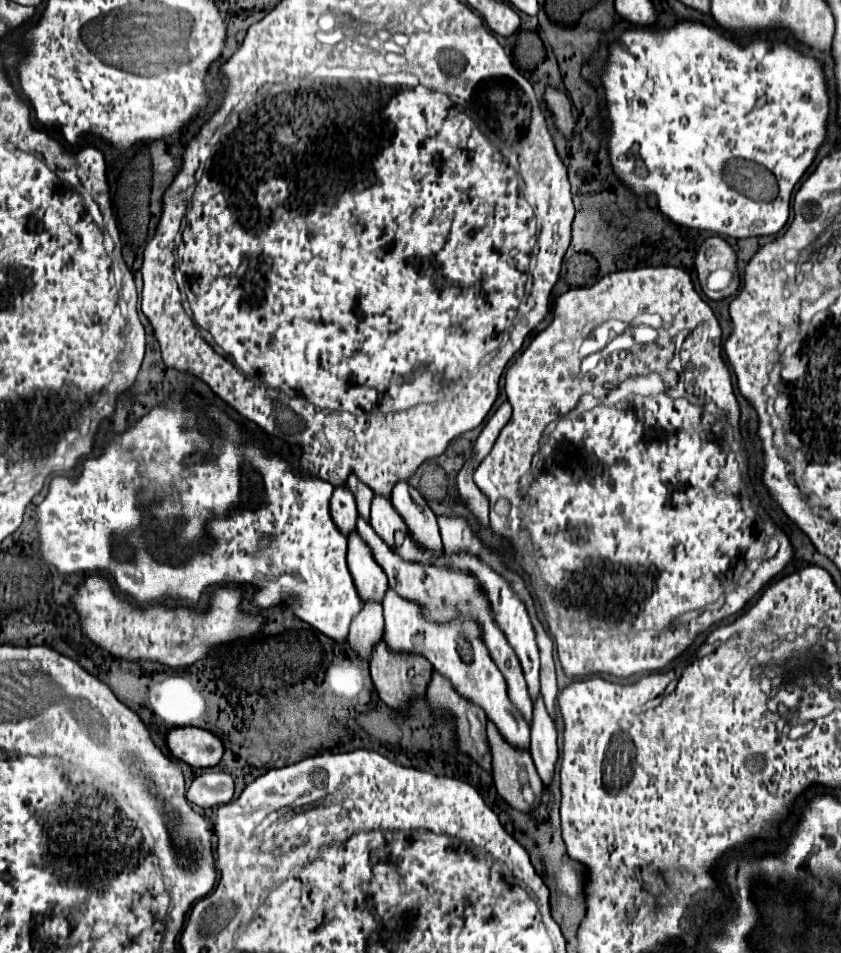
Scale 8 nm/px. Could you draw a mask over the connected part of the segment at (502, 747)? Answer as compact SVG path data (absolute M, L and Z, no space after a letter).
M490 720L486 726L486 734L492 752L492 776L498 794L512 808L528 812L532 806L522 796L520 772L526 772L526 780L536 794L536 804L540 802L540 794L542 794L542 780L534 768L530 748L514 748L512 744L508 744L502 738L502 734L494 728L494 724L490 724Z

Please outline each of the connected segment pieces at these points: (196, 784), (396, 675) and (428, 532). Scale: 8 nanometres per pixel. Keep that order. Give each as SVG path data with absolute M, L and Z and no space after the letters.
M210 770L194 778L188 788L188 800L200 808L212 808L230 802L234 796L234 780L230 774Z
M384 638L374 646L372 656L370 656L370 674L374 680L374 686L378 690L378 696L390 706L390 708L402 708L404 702L408 702L412 696L424 694L430 674L432 674L432 664L424 656L416 654L406 654L400 656L400 652L394 652L388 648Z
M398 482L394 484L392 504L398 510L398 514L404 518L404 522L408 524L408 532L414 536L414 540L422 544L426 550L440 554L442 540L438 532L436 514L430 510L424 496L408 482Z

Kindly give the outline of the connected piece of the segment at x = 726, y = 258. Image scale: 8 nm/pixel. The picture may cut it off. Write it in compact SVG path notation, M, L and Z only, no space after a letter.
M710 236L706 238L698 250L696 250L696 256L694 256L694 268L698 272L698 282L704 290L704 294L712 300L720 300L724 296L730 296L732 292L736 292L736 282L734 282L734 288L732 290L722 290L722 292L710 292L706 288L706 278L710 272L718 270L718 268L726 268L730 272L736 274L736 254L734 250L726 244L726 240L722 240L720 236Z

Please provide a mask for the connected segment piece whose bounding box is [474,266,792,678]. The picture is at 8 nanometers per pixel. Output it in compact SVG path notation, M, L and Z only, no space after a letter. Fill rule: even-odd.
M648 266L648 268L636 268L636 270L620 270L620 272L612 272L612 274L608 274L608 276L604 276L604 278L602 278L602 280L598 280L598 282L596 282L596 284L594 284L594 286L590 286L590 288L586 288L586 286L584 286L584 288L572 288L572 290L568 290L568 292L566 292L566 294L562 294L562 296L560 296L560 298L558 298L558 300L556 300L556 306L554 306L554 320L552 320L552 322L550 322L550 326L548 326L548 328L546 328L546 330L542 330L542 332L540 332L540 334L538 334L538 336L536 336L536 338L534 338L534 340L532 340L532 342L530 342L530 346L528 346L528 348L526 348L526 350L524 350L524 352L522 352L522 354L520 354L520 358L518 358L518 360L516 360L516 362L514 362L514 364L512 364L512 366L510 366L510 370L508 370L508 372L506 372L506 386L504 386L504 390L506 390L506 396L508 396L508 402L510 402L510 404L512 404L512 408L514 408L514 412L512 412L512 418L510 418L510 420L508 420L508 424L506 424L506 426L504 426L504 428L502 428L502 432L500 432L500 436L498 436L498 440L496 440L496 444L494 444L494 448L492 448L492 450L490 450L490 454L488 454L488 456L486 456L486 458L484 458L484 460L482 460L482 462L480 462L480 466L478 466L478 468L476 468L476 472L474 472L474 482L476 482L476 484L478 484L478 488L480 488L480 490L482 490L482 492L484 492L484 494L486 494L486 496L488 496L488 498L490 498L490 526L492 526L492 530L494 530L494 532L498 532L498 534L502 534L502 536L506 536L506 538L510 538L510 540L512 540L512 542L514 542L514 544L520 544L520 540L522 540L522 538L526 538L526 534L527 534L527 535L528 535L528 536L529 536L529 538L530 538L530 541L529 541L529 542L528 542L528 544L529 544L529 546L530 546L530 545L532 545L532 547L527 547L527 550L528 550L528 549L529 549L529 548L530 548L530 550L528 550L528 551L529 551L529 552L528 552L528 553L531 553L531 555L533 555L533 557L534 557L534 562L532 562L532 561L531 561L531 557L530 557L530 556L529 556L529 554L528 554L528 557L527 557L527 554L525 554L525 555L524 555L524 553L523 553L523 552L522 552L522 553L520 553L520 554L519 554L519 553L518 553L518 554L516 554L516 556L515 556L515 557L513 557L513 558L514 558L514 560L515 560L515 562L516 562L516 563L517 563L517 564L518 564L518 565L519 565L519 566L520 566L520 568L522 568L522 570L523 570L523 571L525 571L525 573L526 573L526 575L528 575L528 576L529 576L529 578L530 578L530 581L532 581L532 577L534 577L534 576L535 576L535 577L536 577L536 579L538 579L538 577L540 577L540 578L542 578L542 580L543 580L543 586L540 586L540 587L535 587L535 586L533 586L533 585L532 585L532 583L531 583L531 587L532 587L532 591L533 591L533 592L534 592L534 594L535 594L535 596L536 596L536 598L537 598L537 600L538 600L538 601L539 601L539 603L540 603L540 604L541 604L541 607L542 607L542 610L543 610L543 612L544 612L544 614L546 614L546 615L544 615L544 616L545 616L545 619L546 619L546 622L547 622L547 624L548 624L548 626L550 626L550 632L552 632L552 636L554 636L554 642L556 642L556 648L558 648L558 658L560 658L560 662L562 662L562 668L564 668L564 672L566 672L566 674L568 674L568 676L590 676L590 674L602 674L602 672L606 672L606 674L614 674L614 676L620 676L620 678L628 678L628 676L632 676L632 674L646 674L646 672L656 672L656 670L660 670L660 668L664 668L664 666L666 666L666 664L668 664L668 662L672 662L672 660L674 660L674 658L676 658L676 656L678 656L678 654L680 654L680 652L684 652L684 650L686 650L686 648L688 648L688 646L690 646L690 644L692 644L692 640L694 640L694 636L696 636L696 634L698 634L698 632L704 632L704 631L706 631L706 630L707 630L707 629L708 629L708 628L709 628L709 627L710 627L710 626L712 626L712 625L714 625L714 624L718 624L718 623L720 623L720 622L721 622L721 621L723 621L723 620L724 620L724 618L728 618L728 616L732 616L732 614L736 614L736 612L738 612L738 610L740 610L740 608L742 608L742 606L744 606L744 604L746 604L746 602L748 602L748 600L750 600L750 598L752 598L752 596L754 596L754 592L758 592L758 590L760 590L760 588L762 588L762 586L764 586L764 584L768 584L768 582L770 582L770 580L772 580L772 578L774 578L774 576L776 576L776 574L778 574L778 572L782 572L782 570L784 570L784 566L786 566L786 564L788 564L788 562L790 562L790 558L792 558L792 546L790 546L790 540L789 540L789 539L788 539L788 537L787 537L787 536L786 536L786 534L784 534L784 533L783 533L783 532L782 532L782 531L780 531L780 530L777 530L777 531L776 531L776 533L775 533L775 534L776 534L776 536L777 536L777 537L778 537L778 540L780 540L780 550L778 550L778 554L776 554L776 556L774 556L774 558L768 558L768 560L764 560L764 562L762 562L762 564L760 564L760 568L758 568L758 570L756 570L756 572L754 572L754 576L752 576L752 580L750 580L750 582L748 582L748 584L746 584L746 586L736 586L736 588L734 588L734 590L732 590L732 592L726 592L726 582L728 582L728 584L730 584L730 574L732 574L732 572L734 572L734 564L736 564L736 562L738 562L738 558L740 558L740 554L742 554L742 556L744 556L744 558L748 558L748 560L750 560L750 558L760 558L760 556L762 556L762 554L764 554L764 550L766 550L766 548L764 548L764 538L762 538L762 536L760 536L760 534L758 534L758 528L756 528L756 516L754 516L754 510L752 510L752 506L750 506L750 500L748 500L748 496L746 496L746 492L744 492L744 489L745 489L745 486L746 486L746 485L745 485L745 483L744 483L744 481L745 481L745 479L746 479L746 477L745 477L745 476L744 476L744 474L743 474L743 473L742 473L742 471L741 471L741 467L743 467L743 462L740 462L740 460L742 460L742 461L743 461L743 460L746 460L746 458L745 458L745 457L746 457L746 452L741 452L741 451L745 451L745 450L744 450L744 447L743 447L743 445L742 445L742 444L739 444L739 443L742 443L742 441L741 441L741 439L740 439L740 438L735 438L735 437L734 437L734 434L725 434L725 432L726 432L726 431L727 431L727 430L732 430L732 427L731 427L731 426L730 426L730 425L729 425L729 424L728 424L728 423L727 423L727 421L726 421L726 420L725 420L725 419L724 419L724 418L717 418L717 417L716 417L716 416L712 416L712 414L704 414L704 412L702 412L702 408L700 408L700 406L694 406L694 404L690 404L690 402L688 402L688 400L684 400L684 398L678 398L678 400L672 400L672 398L670 398L670 396L668 396L668 394L660 394L660 396L658 396L658 398L640 398L640 396L632 396L632 398L630 398L630 402L626 402L626 404L618 404L618 406L616 406L616 408L604 408L604 406L596 406L596 408L594 408L594 410L592 410L592 412L586 412L586 414L584 414L584 416L582 416L582 418L576 418L576 420L566 420L566 418L562 418L562 416L566 416L566 414L568 414L568 412L570 412L570 410L574 410L574 408L576 408L576 406L578 406L578 404L580 404L580 396L578 396L578 384L587 384L587 394L592 394L592 395L593 395L593 396L594 396L594 397L595 397L595 398L597 398L597 399L598 399L598 400L599 400L599 401L600 401L600 402L602 402L602 400L604 400L604 398L606 398L606 396L607 396L607 394L608 394L608 391L607 391L607 390L605 390L605 389L604 389L604 387L602 387L602 388L600 388L600 384L598 384L598 382L596 382L596 380L602 380L602 382L604 382L604 380L606 380L606 382L608 382L608 378L610 378L610 372L608 372L608 364L604 364L604 366L606 366L606 370L602 370L602 368L598 368L598 364L600 364L600 362L604 362L604 360L606 360L606 358L610 358L610 356L612 356L612 354L616 354L616 352L620 352L620 354L622 354L622 352L626 352L626 354L628 354L628 350L636 350L636 348L638 348L638 350L646 350L646 352L650 352L650 350L652 350L652 346L656 346L656 344L658 344L658 342L660 342L660 350L664 350L664 348L670 348L670 350L672 350L672 357L673 357L673 354L674 354L674 351L675 351L675 344L674 344L674 341L673 341L673 337L674 337L674 336L676 336L676 334L678 334L678 332L680 332L680 330L684 330L684 328L688 328L688 330L690 330L690 336L688 336L688 338L690 338L690 344L684 344L684 348L682 348L682 352L680 352L680 354L682 354L682 366L684 366L684 384L686 384L686 392L688 392L688 396L694 396L694 398L698 398L698 400L702 400L702 402L706 402L706 404L716 404L716 408L718 408L718 410L722 410L722 412L724 412L724 414L727 414L727 416L728 416L728 418L729 418L729 420L731 420L731 425L732 425L732 426L733 426L733 427L734 427L734 428L738 428L738 430L739 430L739 418L740 418L740 409L739 409L739 404L738 404L738 401L737 401L737 398L736 398L736 395L735 395L735 393L734 393L734 390L733 390L733 386L732 386L732 380L730 380L730 372L728 372L728 368L726 368L726 364L724 364L724 360L722 360L722 350L720 350L720 336L722 336L722 330L720 330L720 326L718 326L718 320L716 320L716 316L714 316L714 312L712 312L712 310L710 310L710 306L708 306L708 304L706 304L706 302L704 302L704 300L702 300L702 298L700 298L700 294L698 294L698 292L696 292L696 290L694 290L694 286L692 286L692 280L690 280L690 276L688 276L688 272L684 272L684 270L680 270L680 268L674 268L674 266L658 266L658 268L654 268L654 266ZM553 430L554 430L554 434L552 434L552 438L550 438L550 442L548 442L548 444L546 444L546 443L545 443L545 444L544 444L544 445L543 445L543 446L542 446L542 447L541 447L541 444L540 444L540 441L544 441L544 440L545 440L545 437L543 437L543 439L542 439L542 436L544 436L544 432L545 432L545 434L546 434L546 435L547 435L547 434L550 434L550 433L549 433L549 432L548 432L548 431L553 431ZM724 592L726 592L726 596L724 596L724 604L722 604L722 608L718 608L718 610L708 610L708 612L707 612L707 610L702 610L702 608L706 608L706 606L708 606L708 604L712 604L712 602L714 602L714 600L718 600L718 598L720 598L720 596L722 596L722 594L724 594ZM690 610L700 610L700 614L698 614L698 618L694 618L694 620L688 620L688 622L686 622L686 620L684 620L684 618L680 618L680 616L682 616L682 614L684 614L684 612L690 612Z

